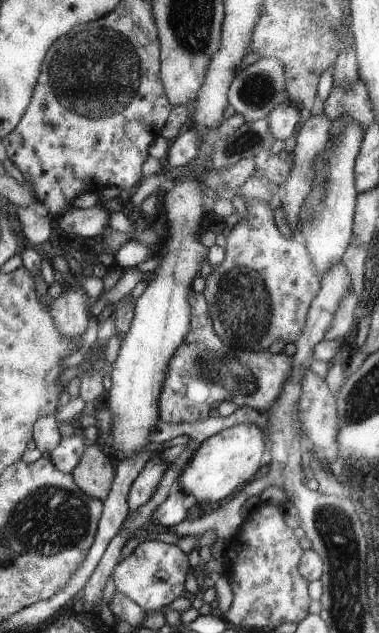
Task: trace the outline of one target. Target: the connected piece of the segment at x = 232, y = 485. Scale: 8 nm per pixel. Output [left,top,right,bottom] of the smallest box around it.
[180,423,268,503]

